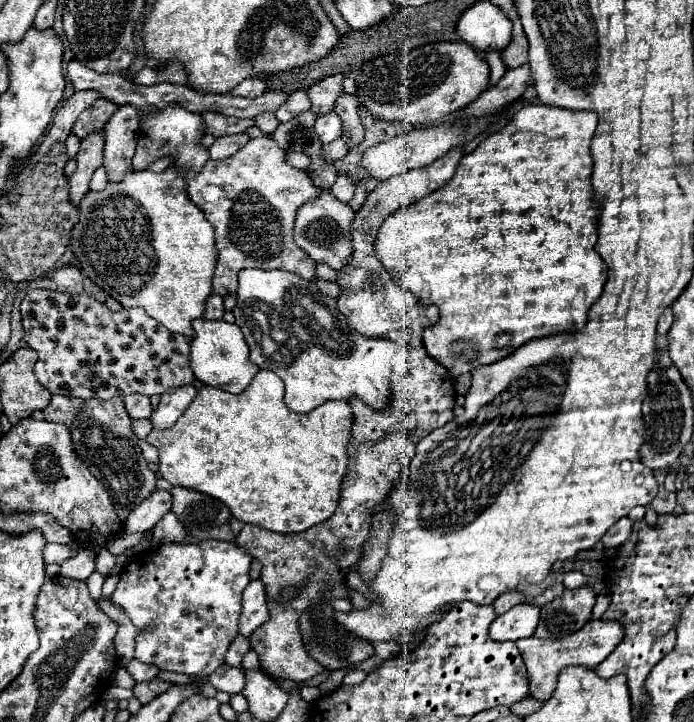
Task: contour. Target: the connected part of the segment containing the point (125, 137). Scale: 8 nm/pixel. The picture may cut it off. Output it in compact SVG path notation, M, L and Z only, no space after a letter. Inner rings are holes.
M132 105L118 107L104 127L104 169L108 181L122 181L132 165L138 135L138 111Z

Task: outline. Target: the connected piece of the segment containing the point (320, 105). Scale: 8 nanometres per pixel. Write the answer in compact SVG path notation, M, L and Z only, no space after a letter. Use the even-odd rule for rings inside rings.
M330 75L328 79L322 79L320 83L312 85L312 89L308 89L308 97L312 101L310 111L316 115L326 115L334 111L336 99L342 93L342 83L344 83L344 75Z

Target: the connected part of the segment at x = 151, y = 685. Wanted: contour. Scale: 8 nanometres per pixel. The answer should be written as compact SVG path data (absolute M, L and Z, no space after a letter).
M152 679L152 681L144 681L144 683L138 683L134 687L134 695L140 699L142 705L154 701L158 695L166 693L168 689L172 687L172 683L168 681L162 681L162 679Z

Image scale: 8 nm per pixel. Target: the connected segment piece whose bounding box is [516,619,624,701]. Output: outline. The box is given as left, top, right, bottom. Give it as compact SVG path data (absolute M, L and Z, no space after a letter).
M588 621L580 631L564 637L564 639L536 639L536 637L528 637L528 639L520 639L518 649L520 655L524 659L524 665L528 669L528 693L530 697L538 699L538 701L546 701L554 687L556 687L556 677L558 673L568 667L568 665L584 665L594 669L602 659L606 659L614 647L620 643L622 639L622 627L620 623L612 623L612 621Z

